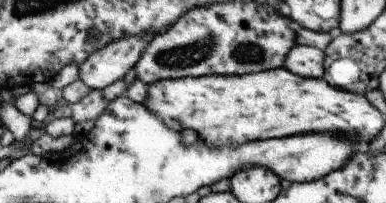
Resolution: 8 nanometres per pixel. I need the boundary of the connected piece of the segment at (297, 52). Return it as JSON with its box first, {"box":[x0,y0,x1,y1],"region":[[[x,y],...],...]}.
{"box":[282,44,324,78],"region":[[[295,44],[282,67],[299,77],[323,78],[324,54],[319,48]]]}

